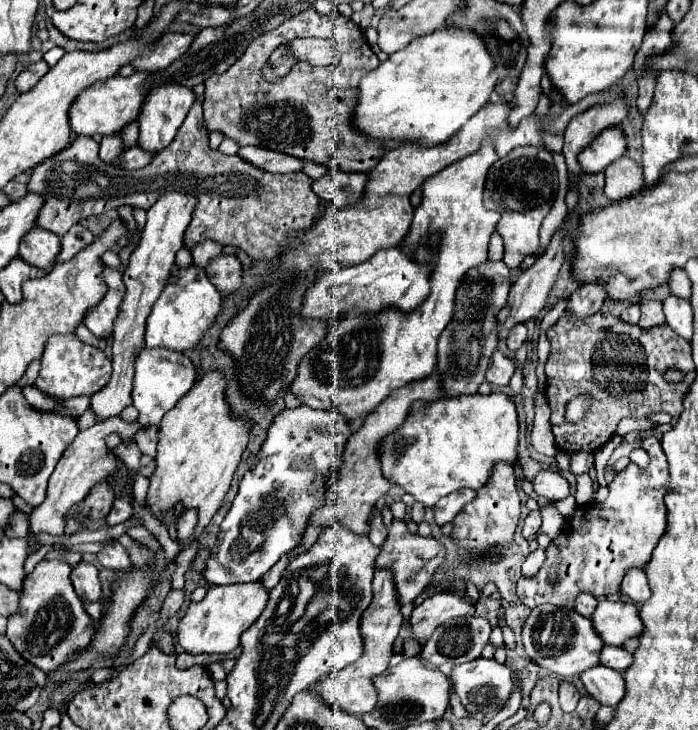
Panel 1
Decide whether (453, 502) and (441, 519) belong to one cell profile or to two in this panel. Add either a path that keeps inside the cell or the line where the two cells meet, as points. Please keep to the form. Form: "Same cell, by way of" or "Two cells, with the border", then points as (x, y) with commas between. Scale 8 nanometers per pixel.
Same cell, by way of (448, 512)

